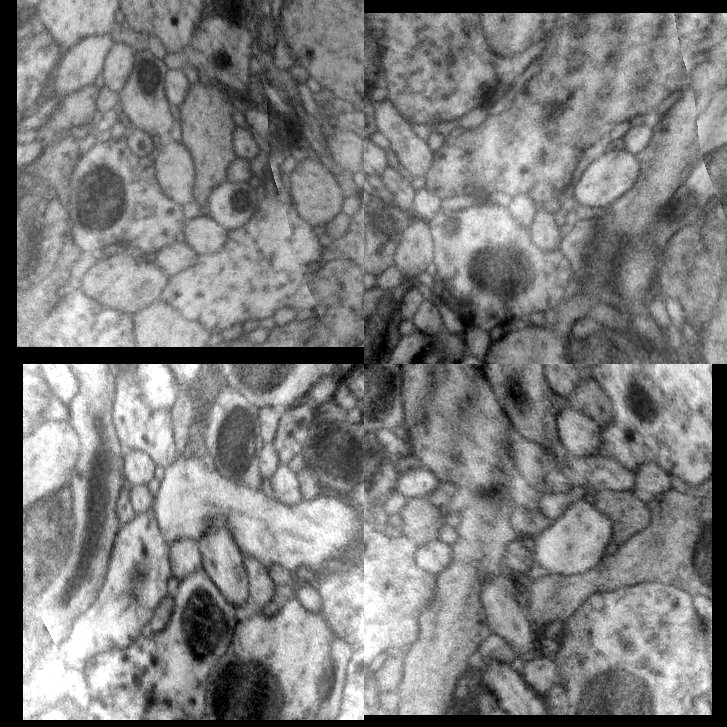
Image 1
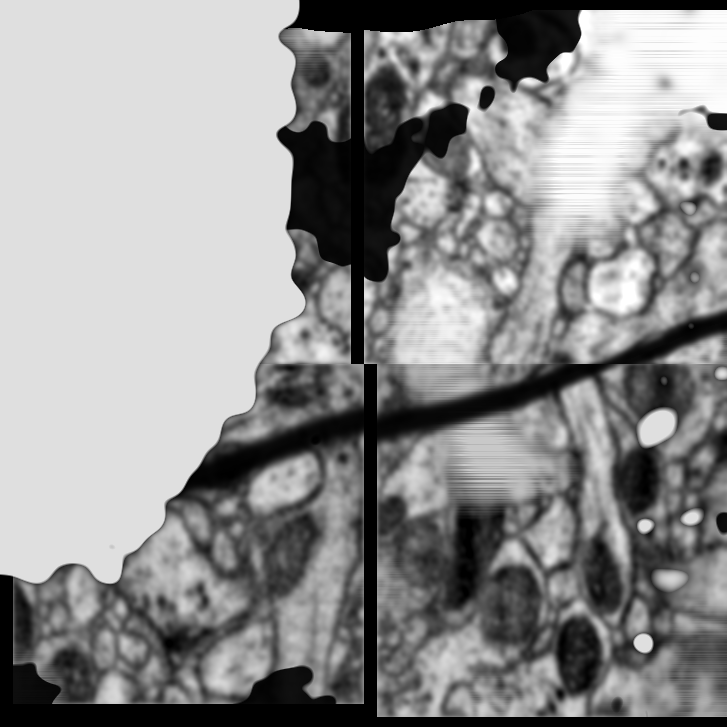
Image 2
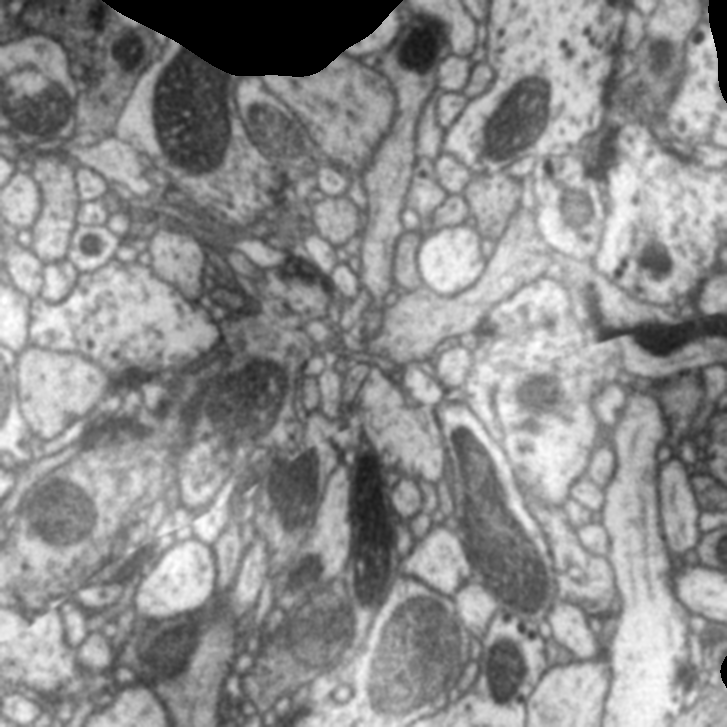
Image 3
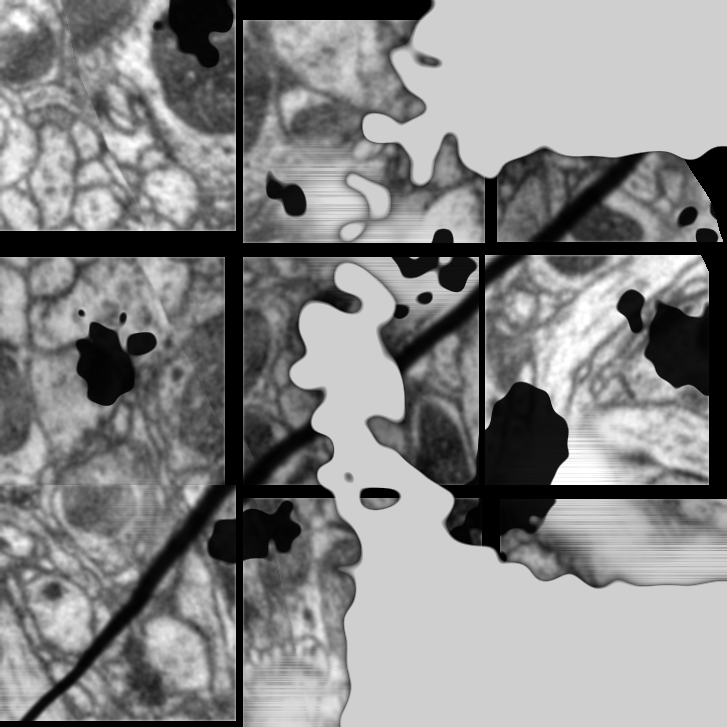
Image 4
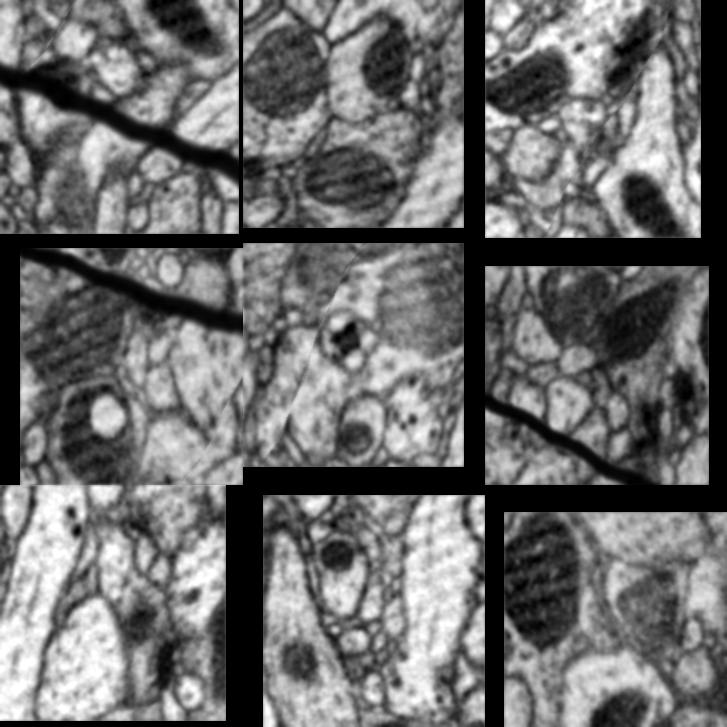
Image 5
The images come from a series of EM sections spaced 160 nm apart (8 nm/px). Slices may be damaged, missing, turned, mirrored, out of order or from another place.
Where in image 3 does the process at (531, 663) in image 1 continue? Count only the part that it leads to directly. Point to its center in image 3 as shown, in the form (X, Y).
(452, 365)

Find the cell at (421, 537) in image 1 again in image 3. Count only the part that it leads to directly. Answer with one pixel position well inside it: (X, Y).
(336, 219)

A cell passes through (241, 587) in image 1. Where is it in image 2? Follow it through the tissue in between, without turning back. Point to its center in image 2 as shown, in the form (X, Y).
(605, 559)

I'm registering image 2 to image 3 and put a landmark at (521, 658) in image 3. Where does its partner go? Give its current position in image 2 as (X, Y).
(584, 652)

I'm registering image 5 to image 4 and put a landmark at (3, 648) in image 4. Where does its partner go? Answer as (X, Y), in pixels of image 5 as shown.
(284, 617)

